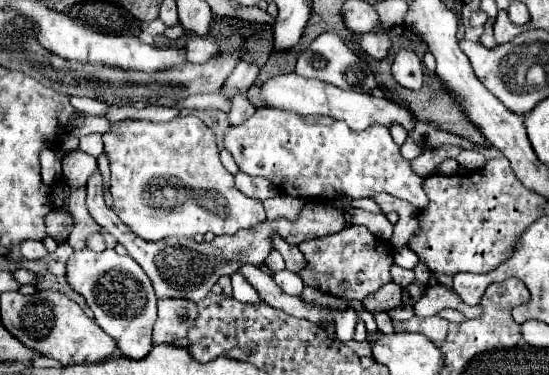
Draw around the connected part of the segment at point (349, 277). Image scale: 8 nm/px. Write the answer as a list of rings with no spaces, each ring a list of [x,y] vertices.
[[[345,226],[341,232],[307,240],[299,244],[307,266],[299,272],[305,286],[319,288],[337,298],[363,300],[367,294],[375,294],[383,284],[391,282],[393,250],[391,244],[373,236],[365,226]]]

